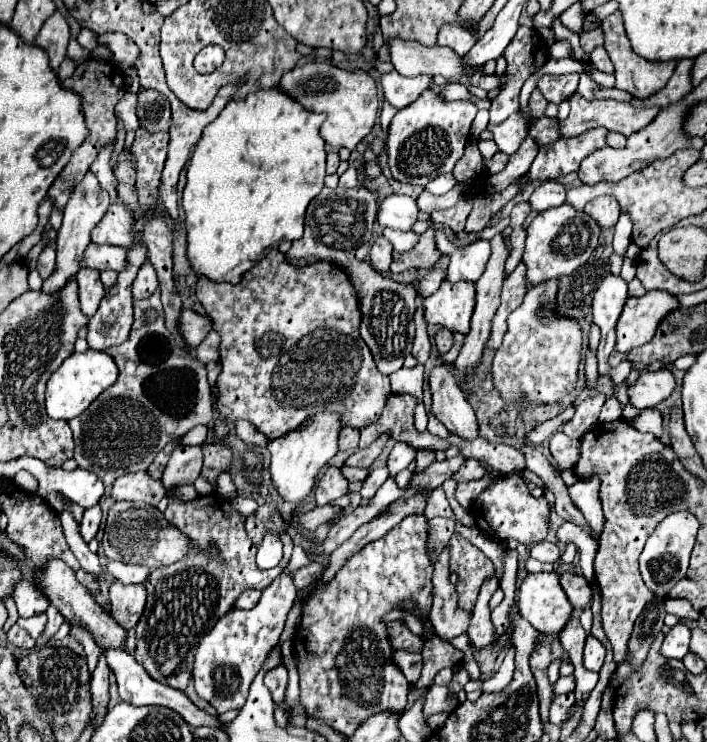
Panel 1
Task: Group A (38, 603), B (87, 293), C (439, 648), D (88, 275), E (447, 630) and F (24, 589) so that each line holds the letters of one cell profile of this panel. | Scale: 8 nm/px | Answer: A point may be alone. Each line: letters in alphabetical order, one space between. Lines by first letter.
A F
B D
C
E

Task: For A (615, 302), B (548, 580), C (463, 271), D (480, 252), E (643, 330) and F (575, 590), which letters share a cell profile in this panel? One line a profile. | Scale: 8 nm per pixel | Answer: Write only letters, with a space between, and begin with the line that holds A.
A
B
C D
E
F

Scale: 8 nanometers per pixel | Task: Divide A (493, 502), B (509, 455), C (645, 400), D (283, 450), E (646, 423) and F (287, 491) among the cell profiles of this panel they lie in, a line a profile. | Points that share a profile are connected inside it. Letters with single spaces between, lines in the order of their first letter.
A
B
C
D F
E

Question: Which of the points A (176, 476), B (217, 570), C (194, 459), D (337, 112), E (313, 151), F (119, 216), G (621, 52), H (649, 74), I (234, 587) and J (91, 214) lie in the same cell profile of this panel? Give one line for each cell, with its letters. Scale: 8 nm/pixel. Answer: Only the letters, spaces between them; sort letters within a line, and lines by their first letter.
A C
B I
D
E
F
G H
J

